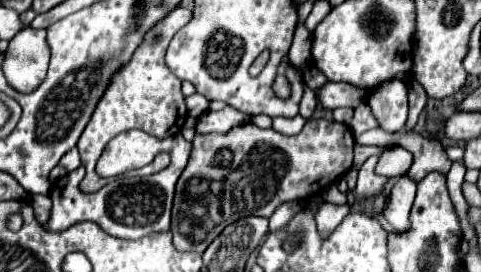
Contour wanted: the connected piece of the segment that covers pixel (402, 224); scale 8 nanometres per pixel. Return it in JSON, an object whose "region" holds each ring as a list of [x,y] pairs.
{"region":[[[405,174],[397,180],[397,184],[393,186],[389,198],[387,198],[387,206],[383,210],[385,220],[397,228],[397,230],[407,230],[409,226],[409,210],[415,198],[415,182]]]}

